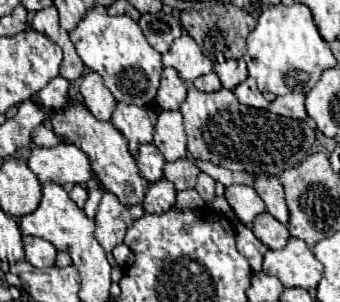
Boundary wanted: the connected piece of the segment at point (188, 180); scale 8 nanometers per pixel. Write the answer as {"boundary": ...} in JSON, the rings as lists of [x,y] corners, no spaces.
{"boundary":[[[182,157],[182,159],[174,161],[174,163],[166,163],[166,169],[164,169],[164,177],[168,181],[172,181],[178,191],[194,189],[196,179],[198,179],[200,173],[202,171],[198,169],[196,159],[192,159],[192,157]]]}

